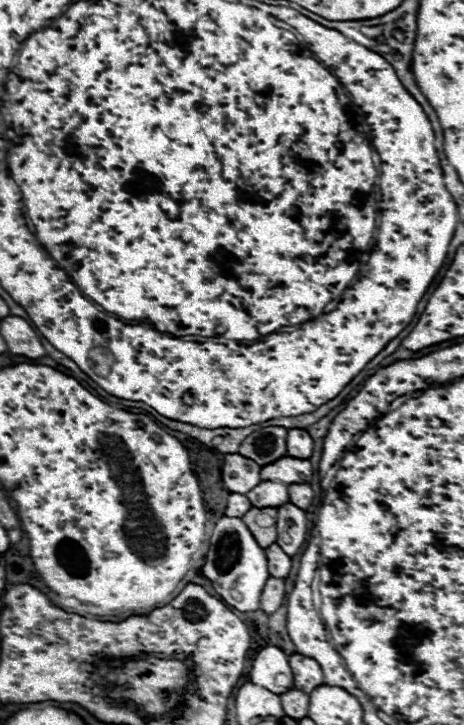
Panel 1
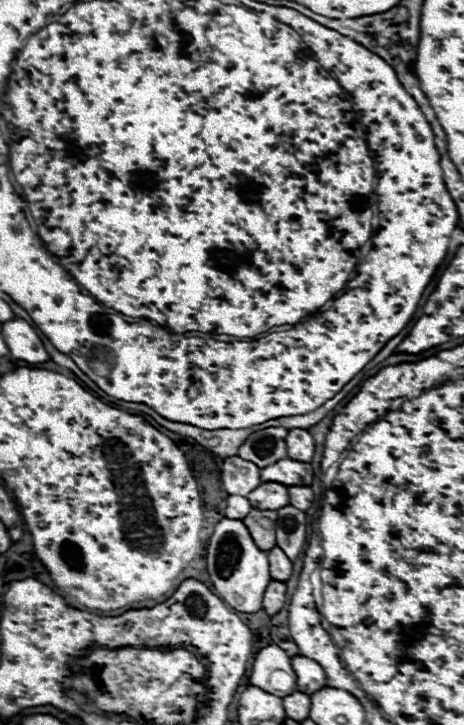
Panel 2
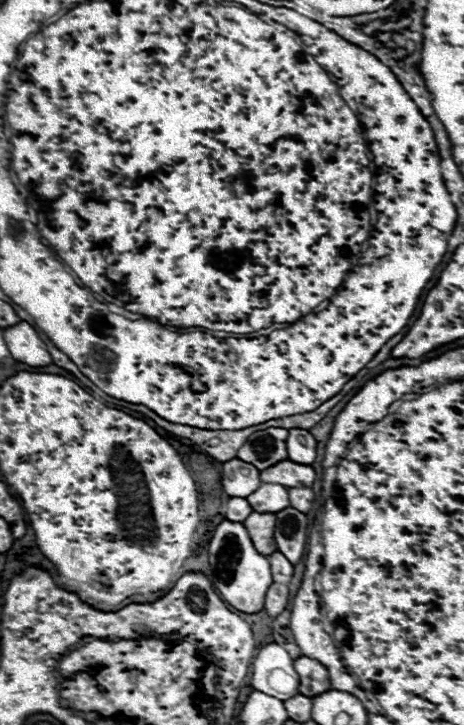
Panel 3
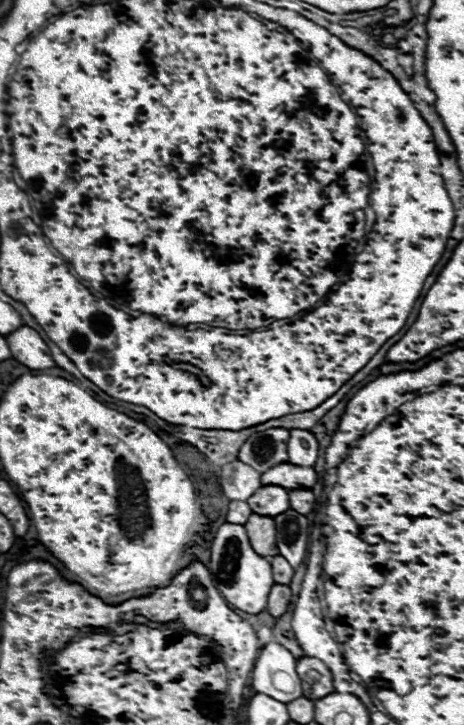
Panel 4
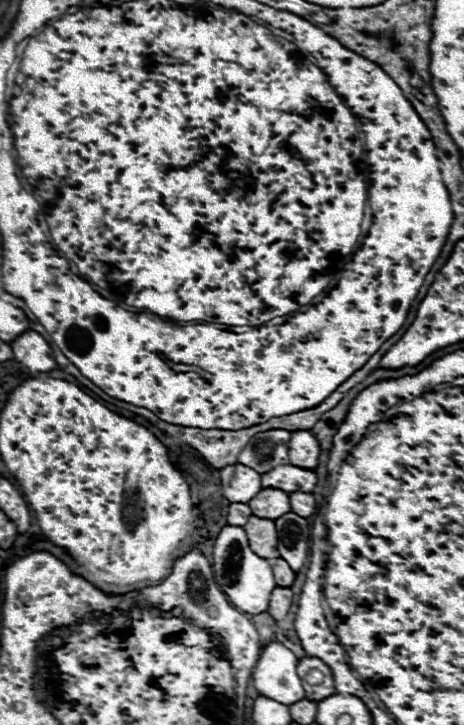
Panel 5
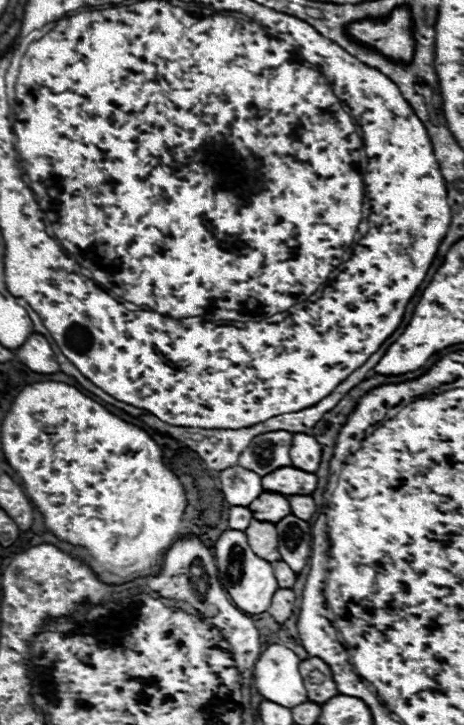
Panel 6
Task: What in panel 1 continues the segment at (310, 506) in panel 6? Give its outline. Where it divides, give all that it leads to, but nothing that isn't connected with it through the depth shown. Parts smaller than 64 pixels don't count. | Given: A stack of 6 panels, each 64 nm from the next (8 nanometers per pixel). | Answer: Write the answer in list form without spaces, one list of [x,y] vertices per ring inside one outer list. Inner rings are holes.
[[[292,484],[288,486],[288,494],[290,494],[290,502],[294,502],[294,506],[302,506],[302,510],[306,510],[314,498],[310,484]]]

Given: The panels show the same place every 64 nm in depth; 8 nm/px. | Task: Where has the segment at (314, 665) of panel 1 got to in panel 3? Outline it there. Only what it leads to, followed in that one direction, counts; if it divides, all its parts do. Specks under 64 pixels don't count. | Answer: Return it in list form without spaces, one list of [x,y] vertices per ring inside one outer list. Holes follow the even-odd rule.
[[[300,656],[294,660],[294,668],[300,676],[300,694],[302,696],[312,698],[312,696],[318,696],[318,694],[324,694],[330,690],[328,670],[320,662]]]

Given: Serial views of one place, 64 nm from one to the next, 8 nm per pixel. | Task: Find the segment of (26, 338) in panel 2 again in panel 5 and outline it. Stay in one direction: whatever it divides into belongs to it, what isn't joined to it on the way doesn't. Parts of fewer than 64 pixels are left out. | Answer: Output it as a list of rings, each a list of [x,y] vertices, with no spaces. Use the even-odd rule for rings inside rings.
[[[34,330],[24,332],[10,346],[14,350],[14,358],[32,372],[52,372],[58,368],[52,358],[50,344]]]

